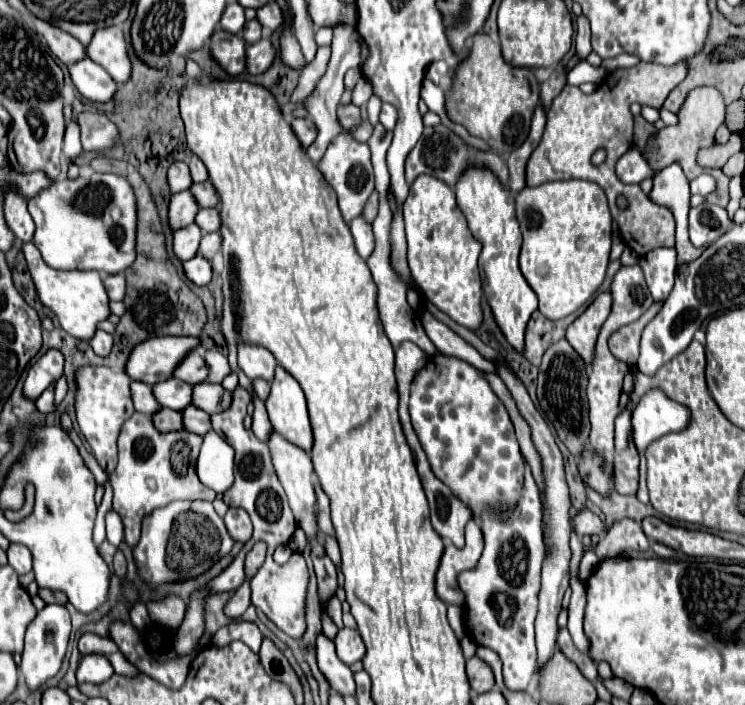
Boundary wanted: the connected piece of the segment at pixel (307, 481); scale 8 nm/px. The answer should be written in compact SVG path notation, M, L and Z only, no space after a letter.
M276 431L270 433L268 437L268 447L270 447L270 455L272 455L272 463L274 463L274 469L276 469L276 475L288 495L288 501L290 501L290 507L294 511L294 517L296 517L296 523L306 531L306 535L314 535L318 531L318 525L316 525L316 493L314 493L314 467L312 467L312 461L310 461L310 455L296 447L296 445L290 445L290 441L286 441L284 437L280 437Z

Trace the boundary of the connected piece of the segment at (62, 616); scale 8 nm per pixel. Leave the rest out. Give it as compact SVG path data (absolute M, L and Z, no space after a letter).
M48 603L44 609L36 613L32 625L28 625L26 629L26 643L24 643L22 665L20 665L20 671L30 689L42 687L42 683L46 683L50 677L58 673L68 647L68 637L70 637L70 613L64 605Z

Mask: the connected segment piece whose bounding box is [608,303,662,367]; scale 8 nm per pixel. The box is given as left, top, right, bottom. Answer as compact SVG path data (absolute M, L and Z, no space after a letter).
M654 303L638 321L634 321L632 325L626 325L618 331L612 333L610 341L608 341L608 347L612 351L612 355L624 363L628 363L630 367L636 365L636 359L638 359L638 349L640 349L640 335L642 335L642 329L646 327L646 323L660 311L662 303Z

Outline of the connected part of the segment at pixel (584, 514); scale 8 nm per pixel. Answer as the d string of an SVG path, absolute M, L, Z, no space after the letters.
M580 509L576 515L574 515L574 531L576 531L576 535L578 537L584 537L584 535L604 535L604 531L606 531L606 525L604 525L604 521L598 517L598 515L594 515L590 509Z

